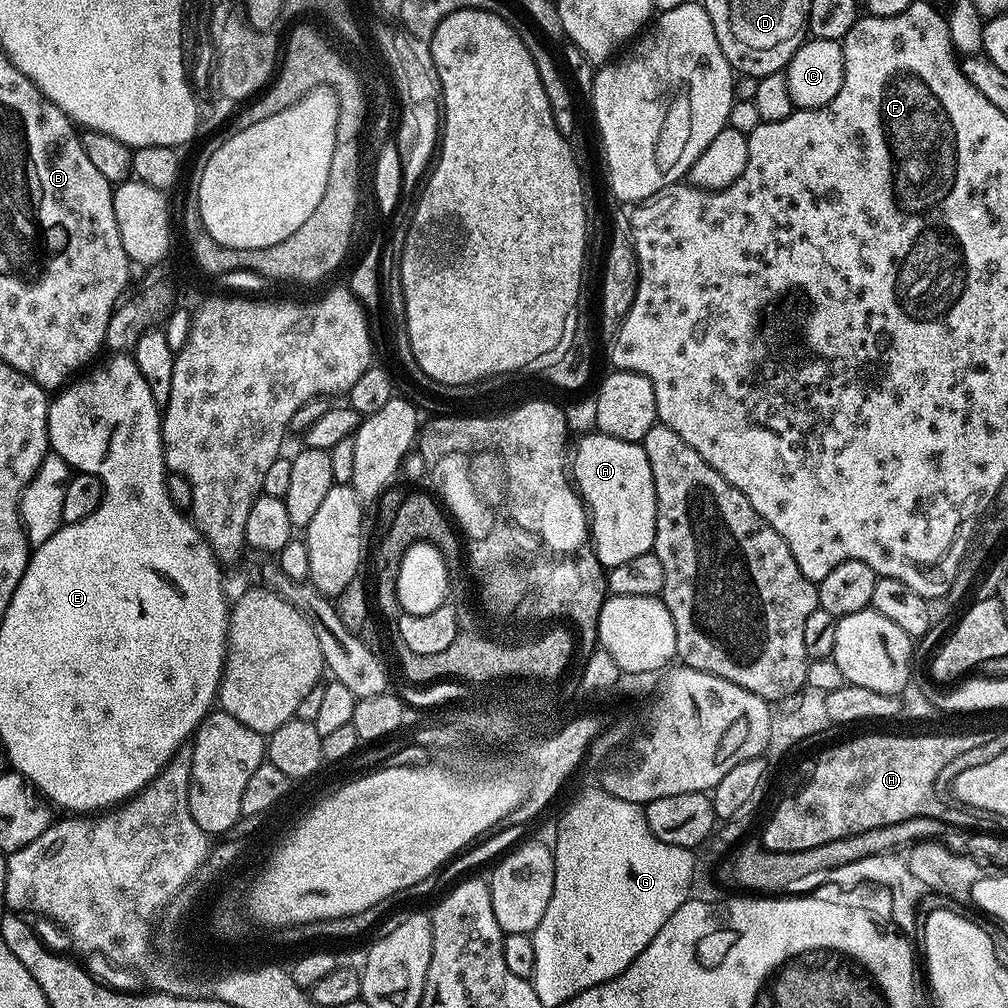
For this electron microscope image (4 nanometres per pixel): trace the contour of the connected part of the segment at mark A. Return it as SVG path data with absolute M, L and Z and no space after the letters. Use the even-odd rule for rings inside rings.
M592 430L576 444L576 453L570 456L570 476L582 497L590 517L590 539L596 550L598 562L605 569L619 566L638 554L653 551L656 546L656 491L650 462L646 458L643 443L626 442L622 438L607 436L599 430Z

